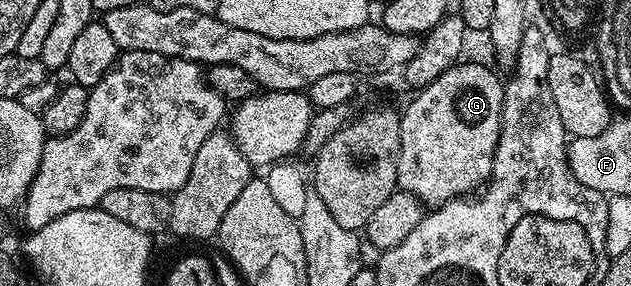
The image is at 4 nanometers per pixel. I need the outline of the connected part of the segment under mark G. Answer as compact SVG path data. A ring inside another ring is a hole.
M459 61L450 67L432 85L421 88L406 111L401 112L400 161L398 186L414 195L419 203L433 209L455 197L466 197L477 192L490 178L498 138L502 132L502 102L504 83L493 66Z

